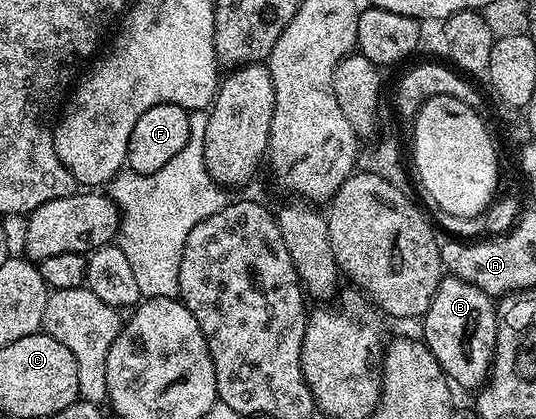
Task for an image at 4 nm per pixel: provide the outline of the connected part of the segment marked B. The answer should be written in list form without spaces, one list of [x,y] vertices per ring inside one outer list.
[[[447,274],[438,283],[432,305],[421,316],[422,335],[432,357],[442,366],[451,384],[478,389],[485,384],[494,362],[494,342],[498,336],[496,303],[474,285]]]

